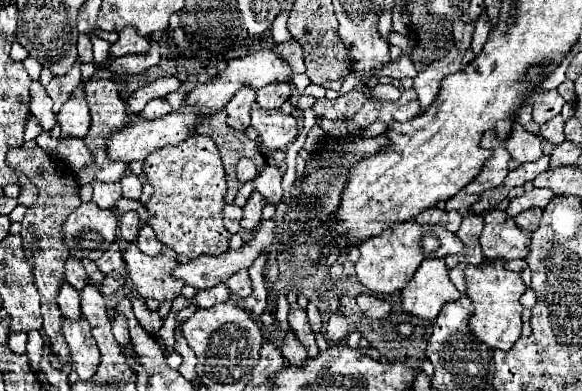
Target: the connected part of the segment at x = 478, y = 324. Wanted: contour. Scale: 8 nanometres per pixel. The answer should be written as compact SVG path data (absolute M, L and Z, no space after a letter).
M504 260L482 262L478 266L466 266L466 288L476 312L470 318L470 330L474 336L494 350L508 350L522 334L522 304L520 296L526 286L516 272L506 270Z

